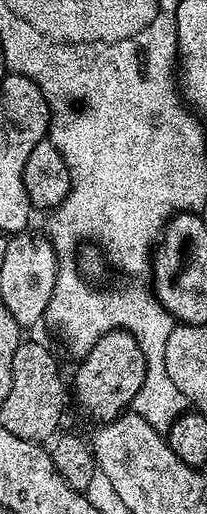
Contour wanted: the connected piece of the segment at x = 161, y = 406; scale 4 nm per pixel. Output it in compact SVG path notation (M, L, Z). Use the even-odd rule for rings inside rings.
M136 281L133 285L124 285L121 289L92 288L92 297L96 301L84 301L80 297L80 358L92 350L92 345L102 335L115 329L125 329L142 347L146 359L146 379L142 379L142 389L134 395L130 406L131 412L137 413L150 427L166 431L189 408L188 400L174 387L174 379L166 375L166 341L170 338L170 311L162 307L155 292L147 284ZM145 285L145 286L144 286Z

